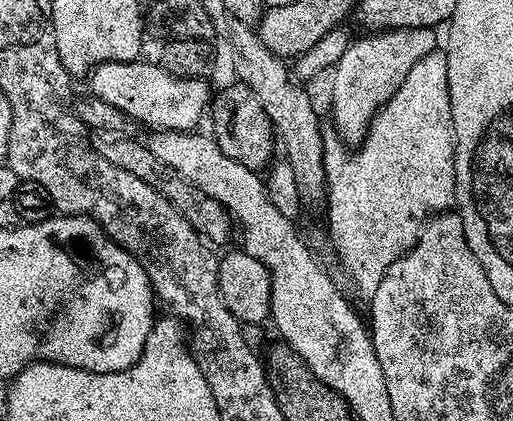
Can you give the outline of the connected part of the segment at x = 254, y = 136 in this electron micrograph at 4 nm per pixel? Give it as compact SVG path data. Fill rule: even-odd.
M241 84L233 85L213 95L208 110L208 122L214 125L212 136L220 144L224 156L232 156L232 160L244 164L249 170L265 171L265 166L274 154L274 146L276 147L274 126L256 93Z

